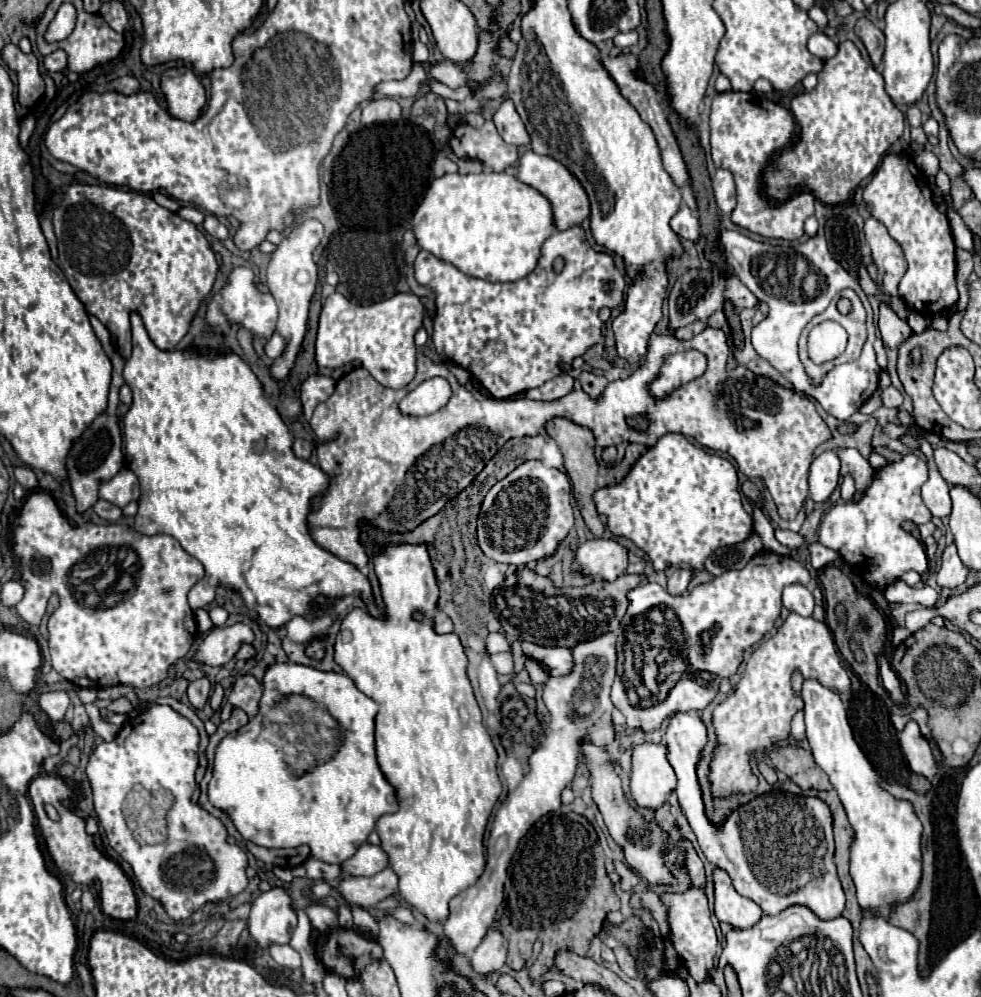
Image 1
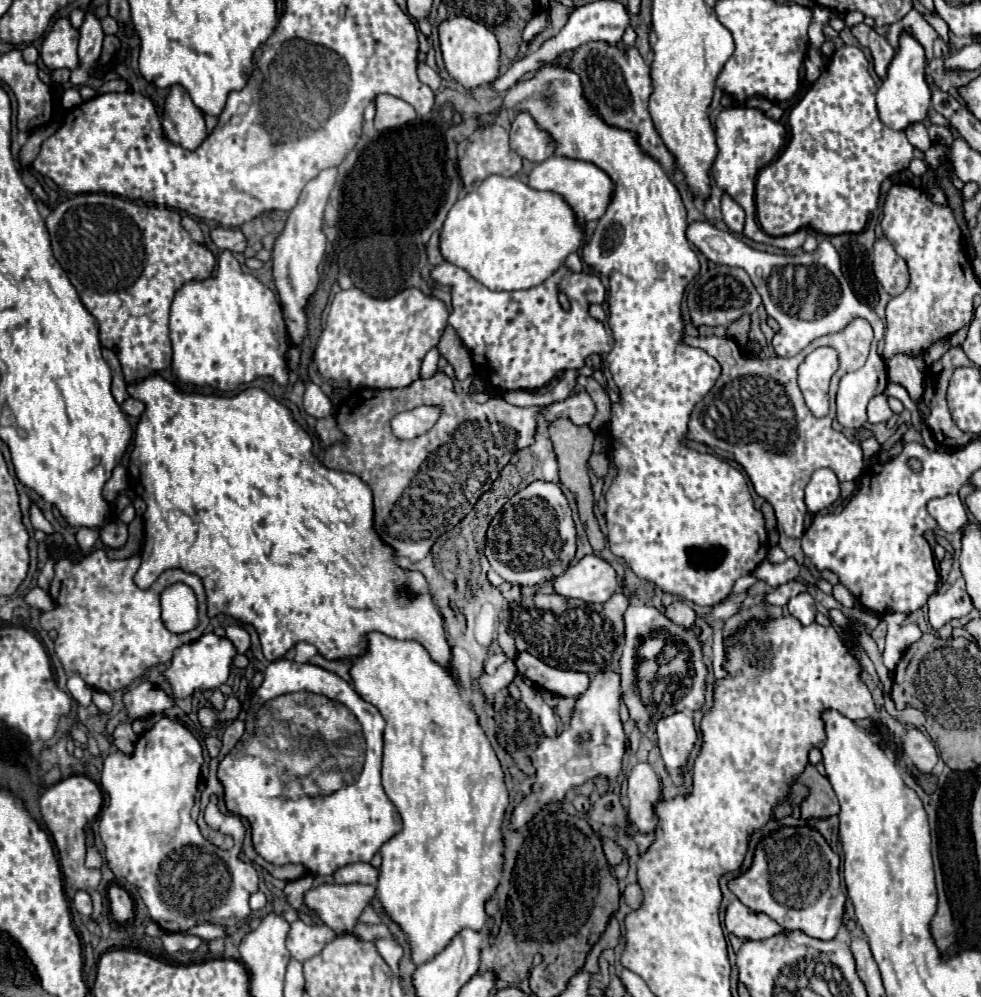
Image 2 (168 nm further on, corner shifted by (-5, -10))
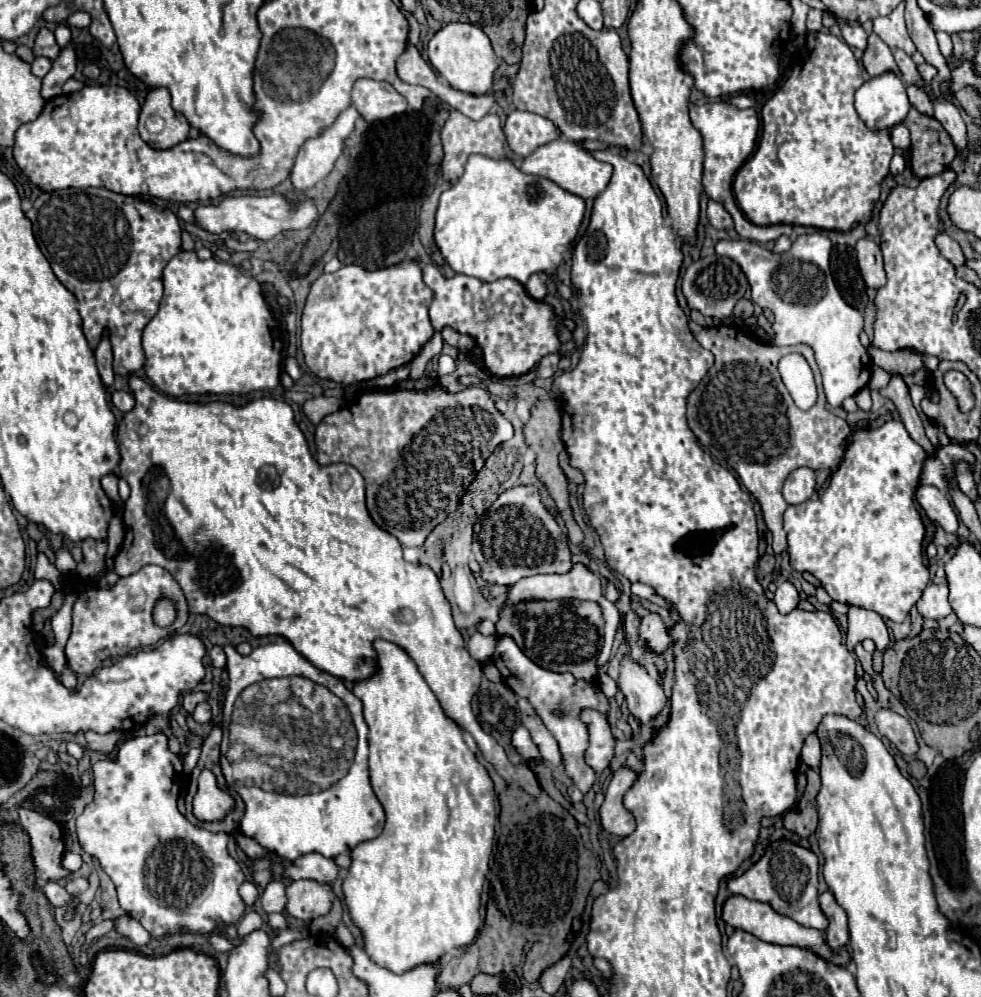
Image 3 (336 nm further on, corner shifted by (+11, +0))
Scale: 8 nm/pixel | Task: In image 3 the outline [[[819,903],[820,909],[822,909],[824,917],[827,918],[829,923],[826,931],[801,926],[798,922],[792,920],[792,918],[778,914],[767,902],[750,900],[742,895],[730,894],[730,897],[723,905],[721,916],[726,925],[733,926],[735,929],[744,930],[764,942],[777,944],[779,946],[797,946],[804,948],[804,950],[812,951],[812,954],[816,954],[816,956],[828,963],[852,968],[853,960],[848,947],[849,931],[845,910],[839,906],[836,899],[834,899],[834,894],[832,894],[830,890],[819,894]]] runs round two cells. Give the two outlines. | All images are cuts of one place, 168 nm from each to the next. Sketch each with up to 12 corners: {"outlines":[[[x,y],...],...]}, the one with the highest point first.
{"outlines":[[[832,891],[819,894],[828,946],[849,945],[847,916]],[[731,895],[726,925],[770,944],[797,946],[852,968],[848,946],[828,946],[825,931],[801,926],[767,902]]]}

